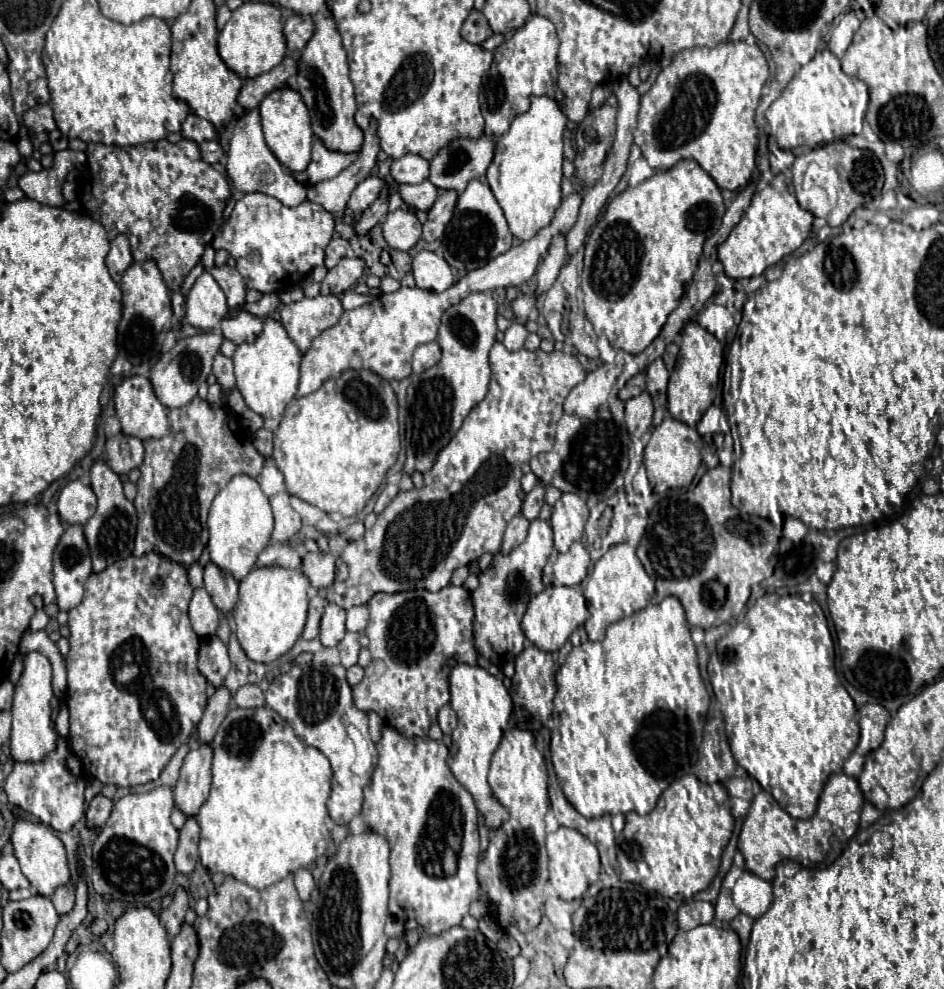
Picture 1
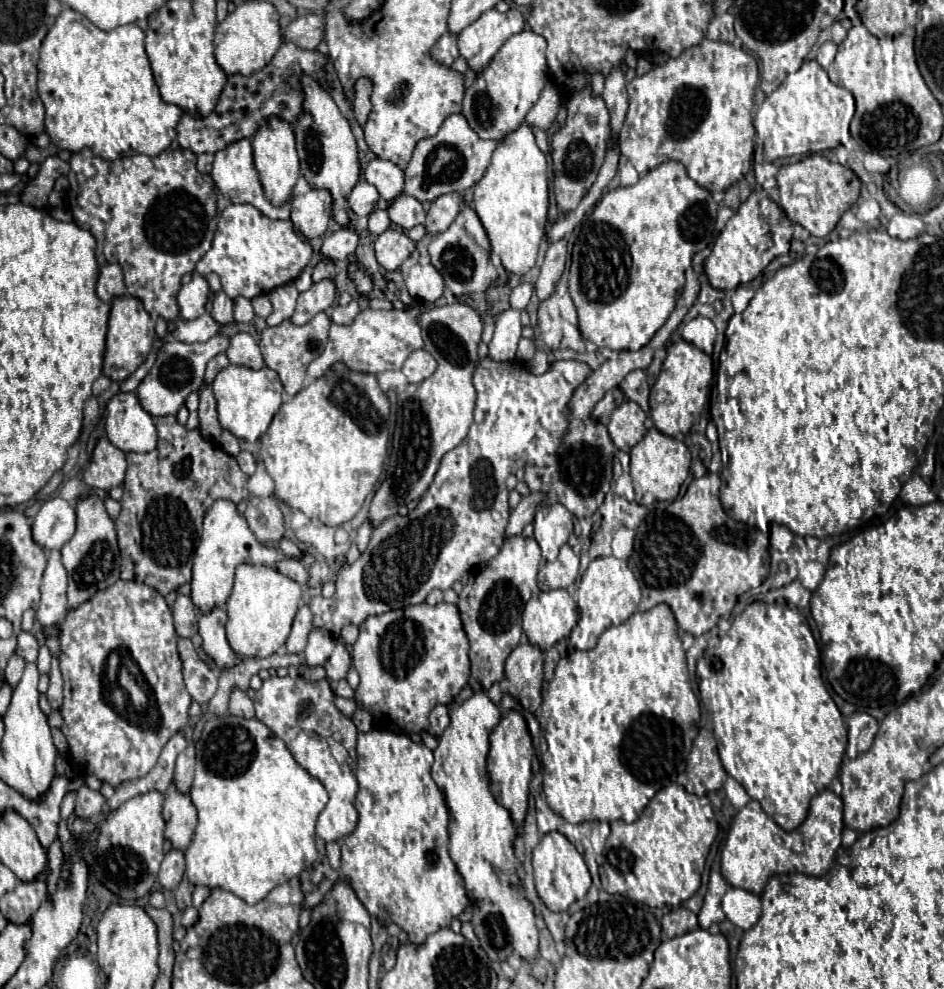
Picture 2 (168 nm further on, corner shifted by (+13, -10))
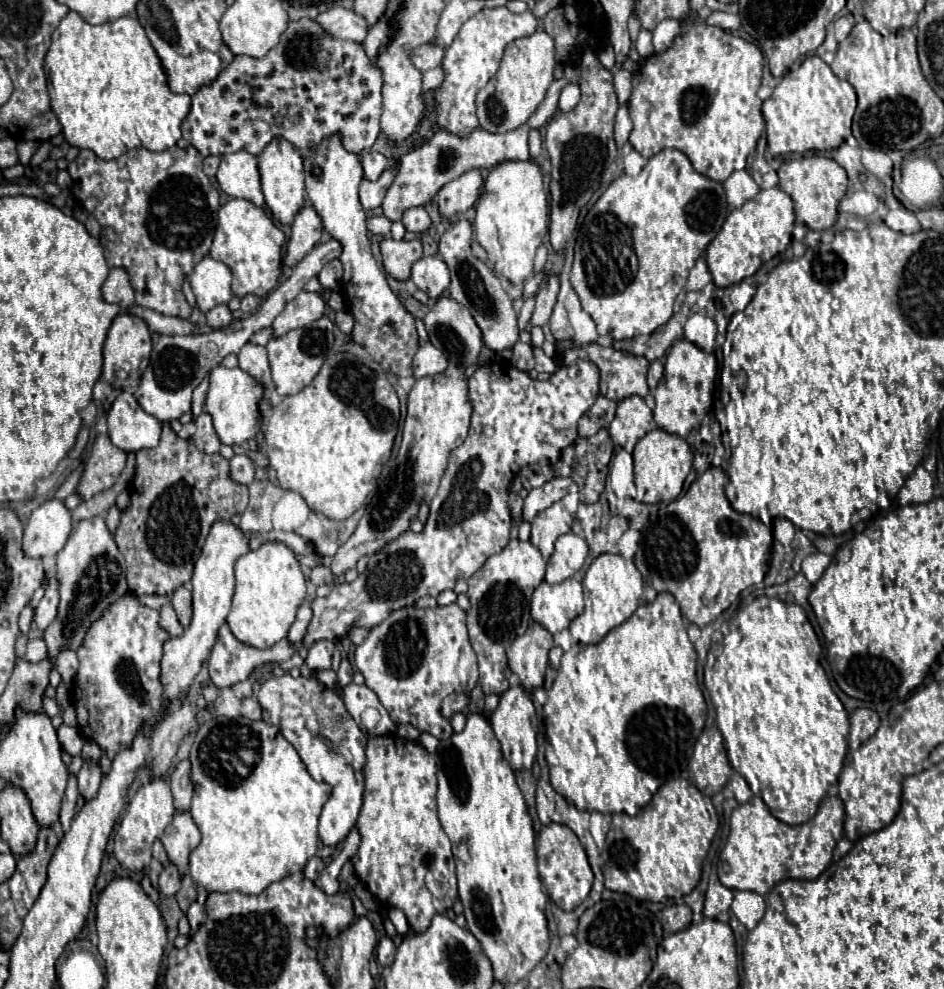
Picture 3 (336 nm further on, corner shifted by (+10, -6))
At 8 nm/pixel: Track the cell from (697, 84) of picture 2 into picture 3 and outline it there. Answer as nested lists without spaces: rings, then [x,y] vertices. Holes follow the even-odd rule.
[[[685,23],[667,51],[647,57],[645,63],[633,73],[633,93],[627,103],[629,117],[633,121],[629,143],[645,159],[651,159],[657,155],[657,151],[669,147],[679,149],[689,157],[697,173],[723,183],[733,171],[745,169],[747,157],[755,153],[757,139],[765,129],[765,121],[761,117],[763,101],[757,97],[761,73],[763,55],[753,43],[719,27],[705,23]]]

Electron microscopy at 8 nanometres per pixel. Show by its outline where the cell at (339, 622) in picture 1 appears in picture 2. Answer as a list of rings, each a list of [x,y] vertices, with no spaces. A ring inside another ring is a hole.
[[[312,629],[308,635],[308,645],[306,645],[306,665],[308,667],[316,667],[316,665],[324,665],[328,661],[328,657],[334,651],[334,637],[330,635],[330,631],[322,631],[322,629]]]

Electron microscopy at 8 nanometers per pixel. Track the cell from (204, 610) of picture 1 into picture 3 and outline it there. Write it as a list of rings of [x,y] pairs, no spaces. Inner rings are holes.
[[[179,587],[173,593],[173,607],[179,617],[179,623],[183,627],[189,627],[189,623],[191,623],[191,591],[185,587]]]

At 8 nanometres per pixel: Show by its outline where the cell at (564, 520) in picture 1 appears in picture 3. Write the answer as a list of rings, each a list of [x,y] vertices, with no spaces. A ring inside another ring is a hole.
[[[563,501],[553,503],[551,507],[543,509],[531,523],[531,543],[543,553],[545,559],[551,557],[555,551],[555,541],[569,533],[573,525],[573,515],[565,509]]]

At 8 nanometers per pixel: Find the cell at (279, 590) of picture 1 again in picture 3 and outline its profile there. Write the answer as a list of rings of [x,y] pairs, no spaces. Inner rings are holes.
[[[265,543],[249,551],[235,563],[235,595],[227,625],[233,635],[251,647],[269,649],[287,637],[295,613],[305,597],[305,577],[299,569],[295,553],[283,543]]]

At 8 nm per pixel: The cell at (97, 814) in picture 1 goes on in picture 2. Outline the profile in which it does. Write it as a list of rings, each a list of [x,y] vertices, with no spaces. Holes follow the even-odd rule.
[[[82,785],[76,793],[76,815],[82,819],[92,819],[102,811],[104,801],[106,799],[102,797],[100,791],[92,791],[86,785]]]

